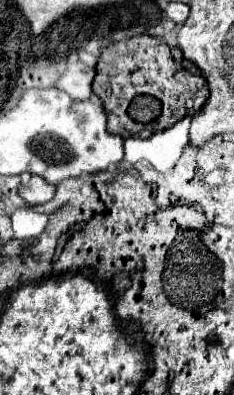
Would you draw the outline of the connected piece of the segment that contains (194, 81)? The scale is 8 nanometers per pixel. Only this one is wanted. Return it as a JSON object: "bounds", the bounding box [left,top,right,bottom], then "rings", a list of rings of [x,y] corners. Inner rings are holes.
{"bounds":[93,35,209,139],"rings":[[[133,35],[123,41],[111,43],[101,51],[97,61],[97,75],[93,81],[93,93],[103,101],[103,109],[107,113],[107,131],[127,139],[163,131],[181,117],[199,111],[201,105],[207,101],[209,87],[199,67],[195,67],[189,59],[185,63],[185,57],[179,47],[169,47],[159,37]],[[135,95],[153,95],[161,101],[163,109],[157,121],[149,125],[139,125],[129,119],[127,107]]]}

